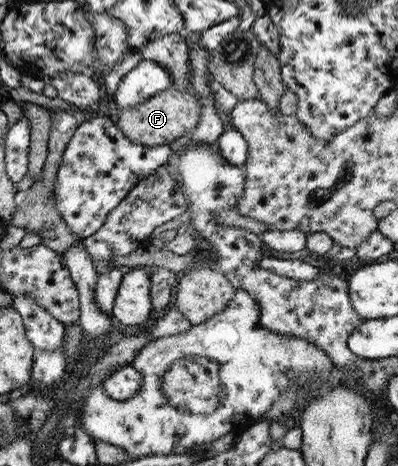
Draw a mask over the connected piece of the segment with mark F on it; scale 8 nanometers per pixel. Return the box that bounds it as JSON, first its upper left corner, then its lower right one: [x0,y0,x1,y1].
[114,87,200,145]

